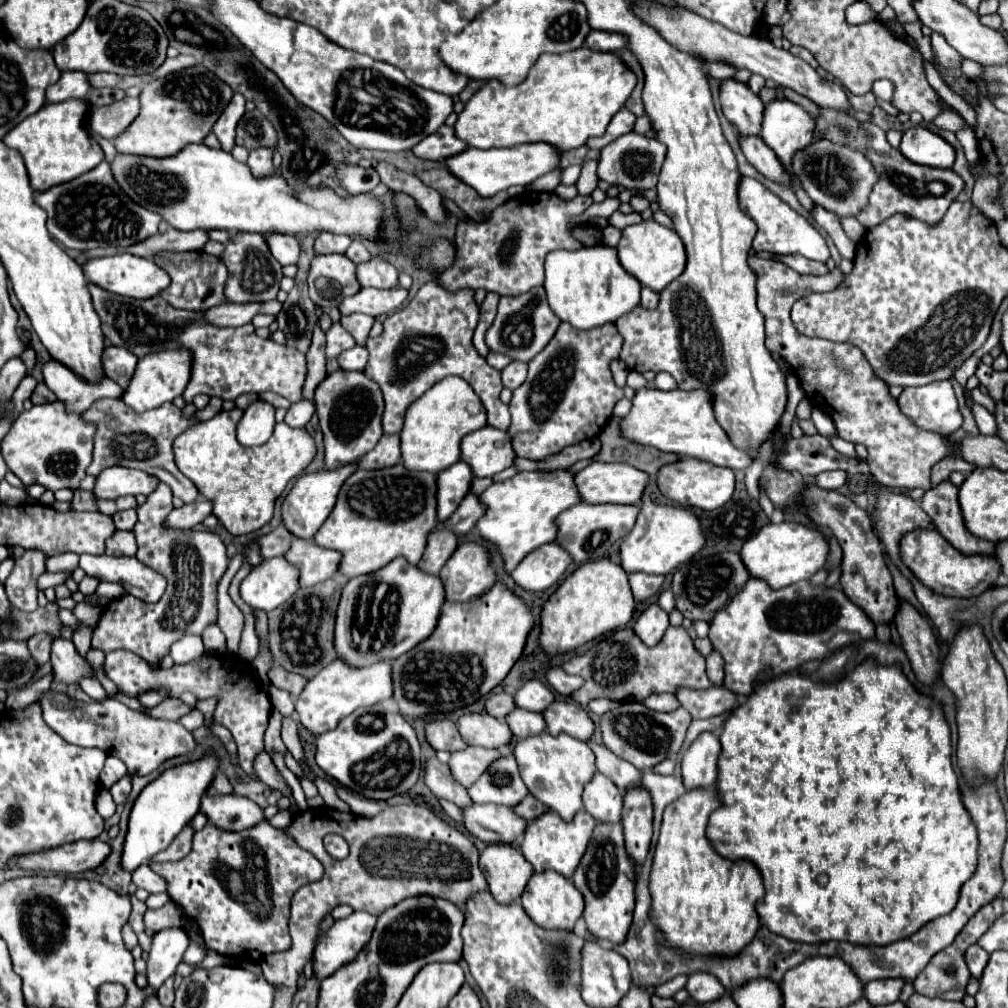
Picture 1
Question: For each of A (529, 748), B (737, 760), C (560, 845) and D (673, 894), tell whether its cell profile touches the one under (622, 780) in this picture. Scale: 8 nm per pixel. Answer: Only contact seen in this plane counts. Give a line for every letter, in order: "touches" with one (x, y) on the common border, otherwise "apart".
A: touches (593, 754)
B: apart
C: apart
D: apart

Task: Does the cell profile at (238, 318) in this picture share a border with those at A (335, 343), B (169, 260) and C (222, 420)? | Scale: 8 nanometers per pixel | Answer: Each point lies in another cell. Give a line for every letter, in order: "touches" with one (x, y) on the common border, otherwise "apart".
A: apart
B: touches (214, 306)
C: apart

